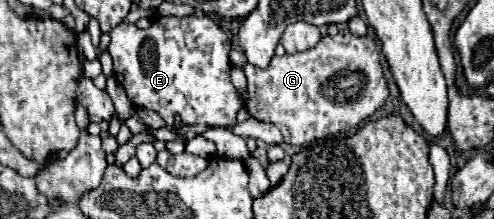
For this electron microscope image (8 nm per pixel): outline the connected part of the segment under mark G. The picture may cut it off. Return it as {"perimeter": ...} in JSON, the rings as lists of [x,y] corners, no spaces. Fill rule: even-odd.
{"perimeter":[[[340,29],[336,37],[322,37],[316,47],[304,53],[274,57],[266,69],[246,63],[243,71],[248,90],[244,107],[250,117],[276,125],[284,141],[296,147],[304,147],[324,135],[350,131],[382,109],[390,97],[376,41],[358,37],[350,29]]]}

